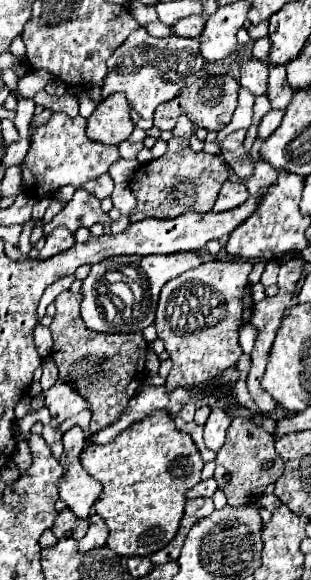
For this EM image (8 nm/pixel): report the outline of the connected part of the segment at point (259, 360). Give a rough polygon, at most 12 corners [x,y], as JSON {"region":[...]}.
{"region":[[292,295],[264,297],[250,325],[258,329],[246,383],[266,415],[278,401],[262,389],[274,335]]}

